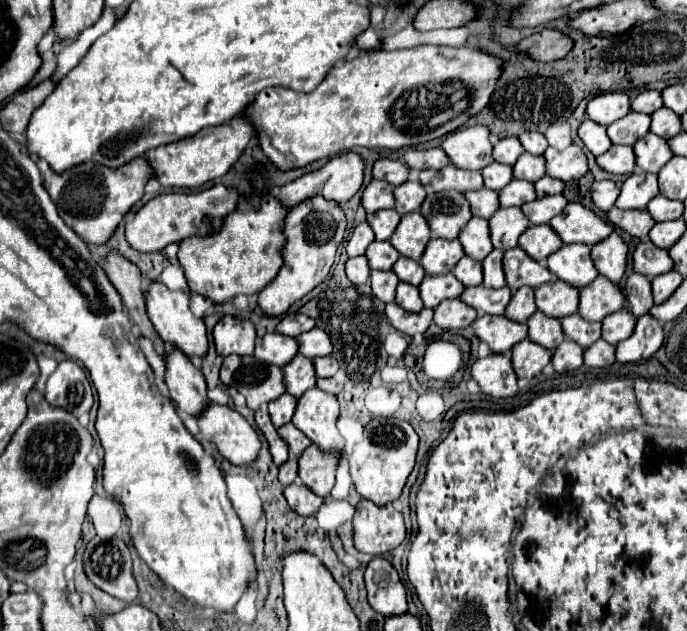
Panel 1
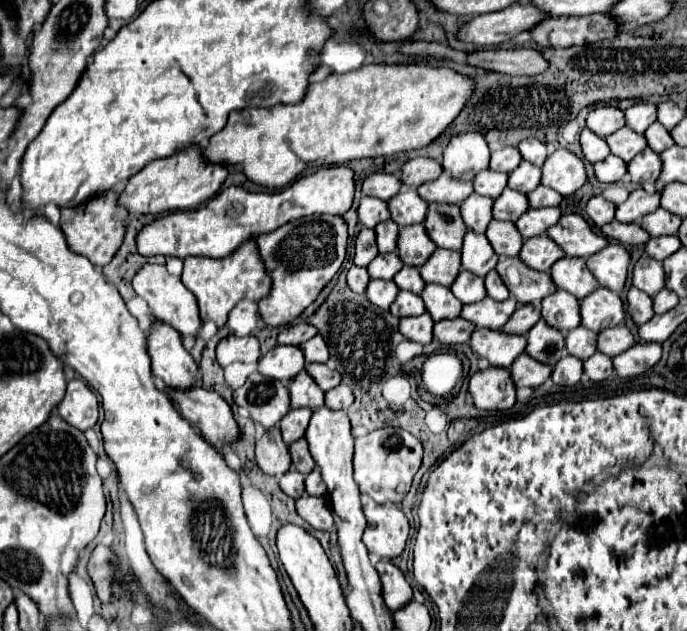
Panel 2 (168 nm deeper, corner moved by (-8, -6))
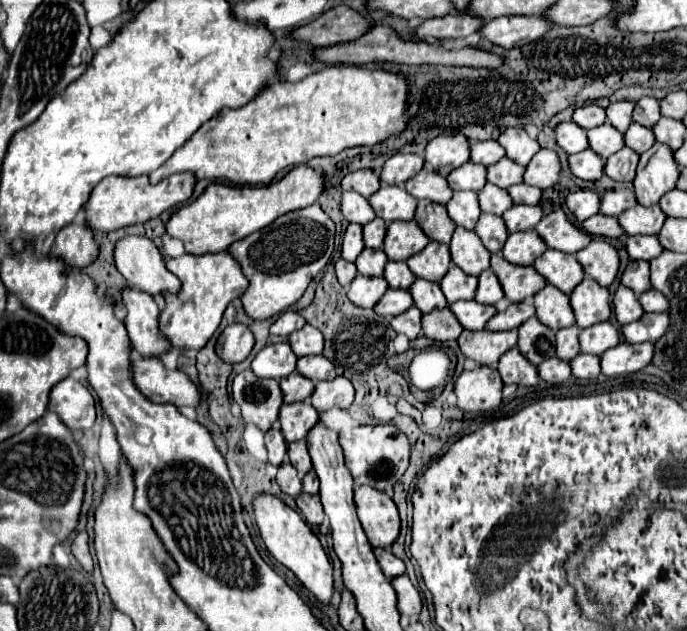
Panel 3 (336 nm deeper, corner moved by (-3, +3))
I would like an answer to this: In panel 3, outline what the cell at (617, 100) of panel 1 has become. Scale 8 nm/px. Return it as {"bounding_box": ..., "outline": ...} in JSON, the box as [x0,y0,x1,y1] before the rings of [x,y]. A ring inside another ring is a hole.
{"bounding_box":[572,103,604,129],"outline":[[[590,103],[590,105],[584,105],[584,107],[578,107],[572,115],[572,121],[576,125],[580,125],[582,129],[592,129],[592,127],[598,127],[604,123],[604,109]]]}

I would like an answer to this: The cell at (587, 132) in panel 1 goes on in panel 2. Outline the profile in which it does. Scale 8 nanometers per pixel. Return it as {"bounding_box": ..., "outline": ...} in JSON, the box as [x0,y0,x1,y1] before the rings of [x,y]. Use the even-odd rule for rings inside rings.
{"bounding_box":[581,128,611,164],"outline":[[[585,128],[585,130],[581,132],[581,148],[583,148],[585,160],[589,160],[591,164],[601,162],[601,160],[607,158],[609,152],[611,152],[609,146],[607,146],[607,142],[605,142],[601,136],[593,134],[589,128]]]}

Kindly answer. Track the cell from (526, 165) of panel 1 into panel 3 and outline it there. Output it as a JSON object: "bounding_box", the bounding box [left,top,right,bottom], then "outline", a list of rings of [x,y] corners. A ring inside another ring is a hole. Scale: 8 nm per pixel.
{"bounding_box":[486,157,524,189],"outline":[[[502,157],[498,163],[486,167],[488,183],[492,183],[500,189],[508,189],[510,185],[520,183],[522,175],[524,175],[524,167],[516,165],[514,161],[508,161],[508,157]]]}

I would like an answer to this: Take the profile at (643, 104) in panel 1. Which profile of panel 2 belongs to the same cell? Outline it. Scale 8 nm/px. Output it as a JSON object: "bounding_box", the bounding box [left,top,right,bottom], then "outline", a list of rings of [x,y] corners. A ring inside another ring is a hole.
{"bounding_box":[625,102,657,134],"outline":[[[651,102],[635,104],[625,110],[625,120],[627,120],[629,128],[643,134],[653,122],[657,122],[657,106]]]}

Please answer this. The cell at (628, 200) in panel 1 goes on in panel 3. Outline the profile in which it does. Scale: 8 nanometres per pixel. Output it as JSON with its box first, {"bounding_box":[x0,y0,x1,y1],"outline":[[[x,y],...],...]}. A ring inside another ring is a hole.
{"bounding_box":[600,191,636,217],"outline":[[[608,191],[600,199],[600,213],[618,217],[622,211],[636,205],[636,197],[632,191]]]}

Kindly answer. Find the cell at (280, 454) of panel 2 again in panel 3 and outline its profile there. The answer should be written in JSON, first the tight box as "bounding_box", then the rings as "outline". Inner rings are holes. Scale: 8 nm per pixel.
{"bounding_box":[266,421,286,467],"outline":[[[278,421],[266,433],[266,449],[268,449],[268,461],[274,467],[278,467],[286,457],[286,441],[284,441],[284,437],[280,433],[280,423]]]}

